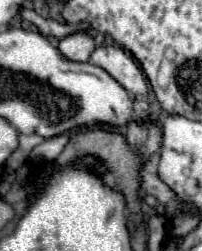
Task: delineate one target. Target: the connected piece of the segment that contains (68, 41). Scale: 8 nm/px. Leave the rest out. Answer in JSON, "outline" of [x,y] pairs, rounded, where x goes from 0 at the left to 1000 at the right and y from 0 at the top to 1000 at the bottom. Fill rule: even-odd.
{"outline":[[[386,124],[297,155],[287,195],[347,243],[436,243],[446,211],[465,203],[465,155],[426,124]]]}

